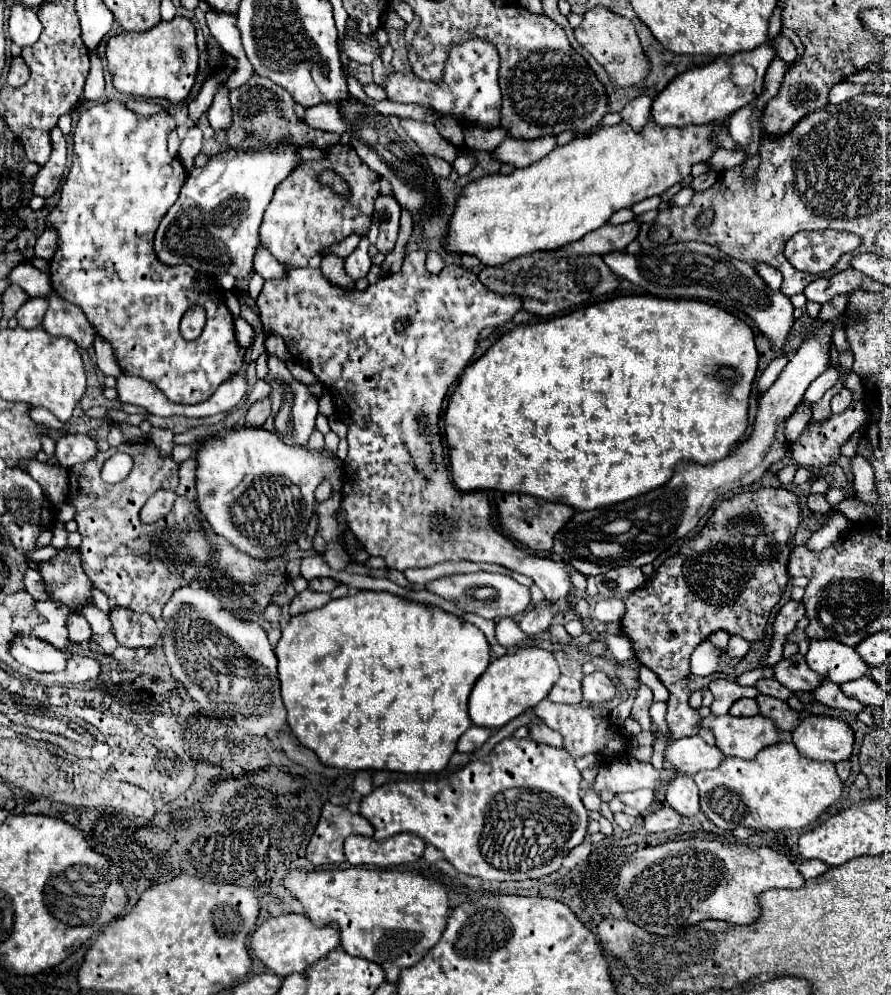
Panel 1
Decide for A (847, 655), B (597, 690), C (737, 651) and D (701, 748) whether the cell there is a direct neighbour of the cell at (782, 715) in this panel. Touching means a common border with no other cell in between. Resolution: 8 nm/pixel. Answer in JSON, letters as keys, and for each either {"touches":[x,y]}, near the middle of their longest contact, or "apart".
{"A":"apart","B":"apart","C":"apart","D":"apart"}

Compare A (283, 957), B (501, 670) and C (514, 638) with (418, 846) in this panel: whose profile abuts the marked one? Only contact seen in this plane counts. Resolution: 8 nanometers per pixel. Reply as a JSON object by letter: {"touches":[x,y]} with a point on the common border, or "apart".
{"A":"apart","B":"apart","C":"apart"}

